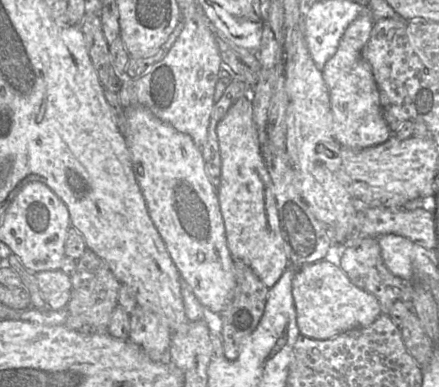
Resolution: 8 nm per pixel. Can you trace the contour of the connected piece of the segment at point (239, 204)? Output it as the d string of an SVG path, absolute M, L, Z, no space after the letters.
M248 87L247 95L239 98L218 124L217 136L221 155L221 178L217 192L225 225L227 245L233 259L237 258L243 261L266 287L271 288L288 267L289 259L285 252L285 245L279 228L272 180L261 154L257 129L253 121L252 96L253 88Z

